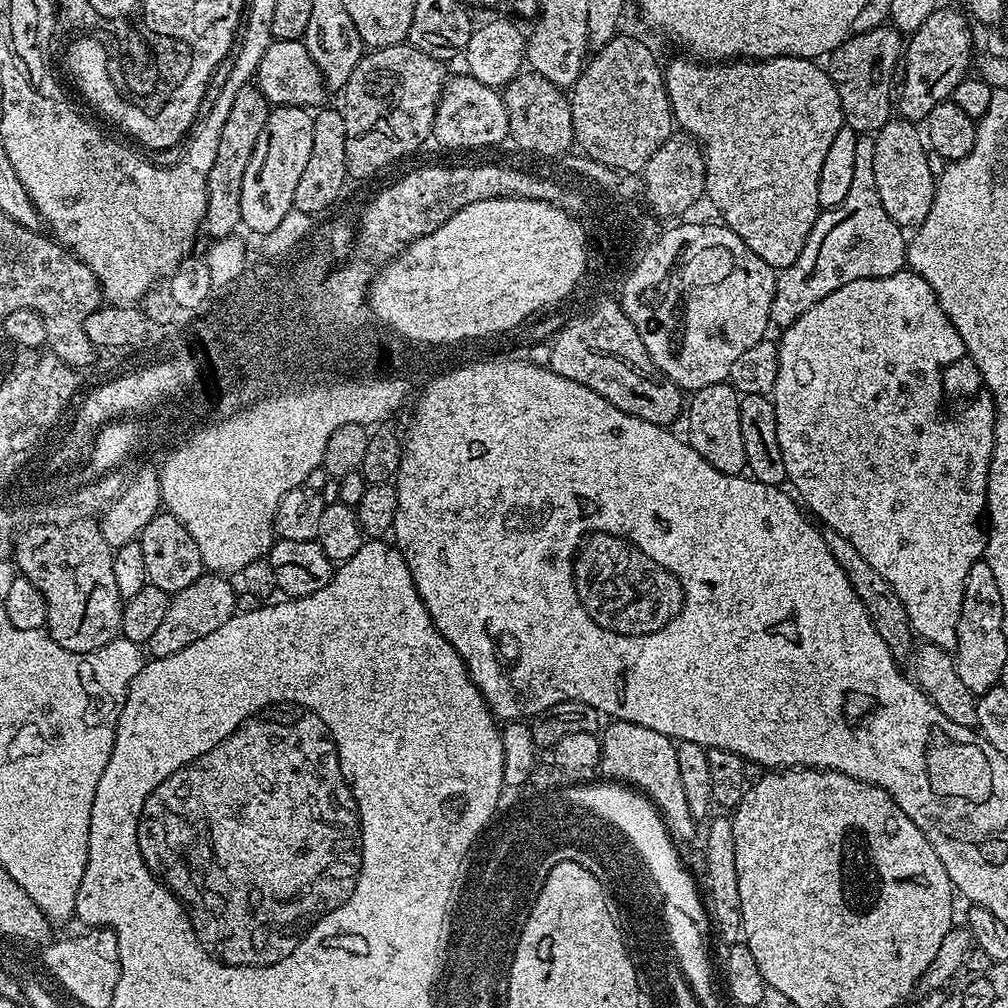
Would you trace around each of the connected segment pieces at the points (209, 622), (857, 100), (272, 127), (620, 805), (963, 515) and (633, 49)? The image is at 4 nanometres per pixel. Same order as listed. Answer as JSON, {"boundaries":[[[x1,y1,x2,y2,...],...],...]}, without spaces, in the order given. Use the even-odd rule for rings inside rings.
{"boundaries":[[[220,574,199,576,186,590,175,593,168,601,168,609,158,630,148,639,146,648,153,657,178,654,178,650,186,650,190,642,198,642,198,638,206,638,206,634,218,630,222,622,235,616,237,589,232,589,231,579]],[[891,26,857,32,835,48,827,57,826,71,838,90,844,122,858,134,875,134,894,116,894,62,906,47,901,33]],[[276,106,269,111,266,126,258,134,254,154,242,177,242,214,241,225,252,232,266,234,286,218,294,202,294,190,306,170,310,149,314,143,313,113,306,108,286,108]],[[588,782,583,786,574,787,574,798,578,798,578,802,597,808,599,812,604,812,604,816,610,817,611,820,616,820,616,824,620,824,620,828,624,828,624,832,628,832,628,836,632,836,636,844,640,844,640,852,648,856,648,864,652,864,652,872,656,872,656,880,660,880,660,888,664,888,664,896,668,896,668,900,672,900,672,904,676,904,680,912,688,912,688,916,696,920,696,928,700,928,700,932,709,929,710,921,701,889,700,892,696,889,696,884,692,881,691,874,684,869,683,862,676,860,680,856,679,850,676,849,679,848,677,841,669,834,668,827,664,825,664,820,652,801,631,787,621,786,616,782,596,783],[656,848,665,848,669,857]],[[901,270,882,278,862,278,858,282,846,282,846,286,834,290,834,294,826,294,826,298,818,302,818,306,806,310,802,318,783,329,781,336,784,337,779,337,778,340,778,378,770,399,776,411,778,446,782,450,782,462,786,466,787,483,796,487,795,495,802,501,803,507,827,531,836,532,846,538,846,542,850,542,850,546,858,550,861,558,870,566,874,566,874,570,878,570,878,574,882,574,886,582,890,582,894,594,898,594,898,598,902,598,902,606,906,606,913,633,923,643,949,650,955,649,956,627,962,614,966,574,970,574,970,566,974,566,974,562,981,560,984,554,988,471,994,450,996,425,996,407,991,396,987,394,969,399,965,403,968,405,958,409,953,416,944,412,943,400,946,400,946,393,941,373,948,364,958,362,966,355,958,330,950,322,950,318,946,318,930,282,926,282,926,278,916,272]],[[617,34,610,42,606,42,606,46,595,49,594,55,585,63,584,71,572,85,572,125,575,143,578,148,580,144,579,151,585,157,607,167,640,174,658,148,674,132,672,103,668,100,668,91,664,85,662,64,656,61,655,54,638,37,624,35]]]}

